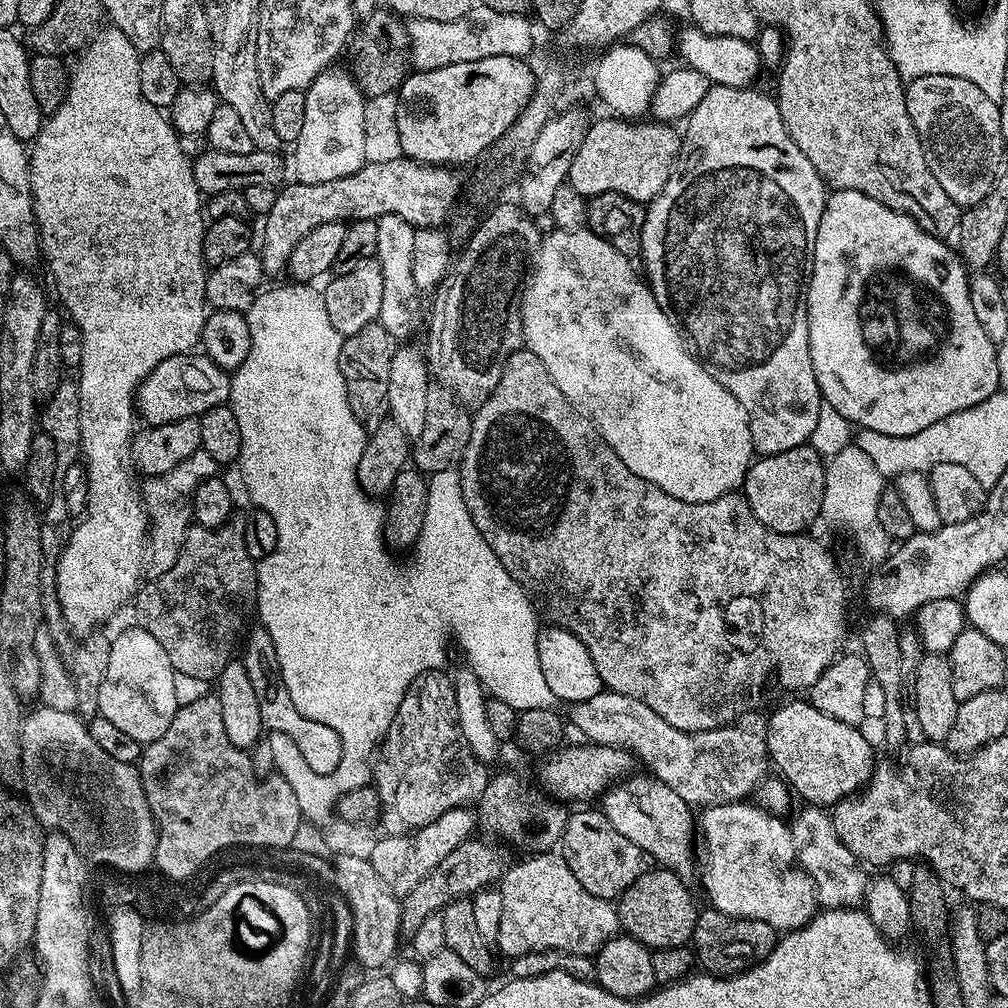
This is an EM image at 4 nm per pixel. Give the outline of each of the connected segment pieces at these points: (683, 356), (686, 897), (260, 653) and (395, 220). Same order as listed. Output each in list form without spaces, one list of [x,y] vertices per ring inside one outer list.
[[[587,227],[566,230],[556,228],[552,233],[541,239],[540,247],[534,253],[534,263],[530,268],[530,275],[526,280],[526,287],[522,292],[520,313],[522,314],[522,330],[524,331],[524,344],[527,351],[538,354],[542,358],[542,366],[550,370],[550,378],[554,378],[554,386],[566,394],[568,401],[578,409],[583,416],[592,419],[592,425],[602,434],[602,438],[638,474],[638,478],[646,478],[646,482],[654,482],[666,494],[674,498],[682,498],[682,502],[701,504],[716,500],[728,492],[736,492],[743,485],[744,476],[754,459],[754,449],[750,438],[750,422],[746,418],[746,410],[742,410],[742,402],[718,382],[710,373],[696,361],[692,355],[675,319],[654,298],[652,289],[642,279],[641,273],[632,269],[633,261],[622,255],[610,242],[606,242],[597,232]]]
[[[663,867],[649,869],[619,897],[617,912],[620,915],[621,929],[653,950],[685,947],[692,939],[694,922],[697,921],[700,912],[684,882],[685,879],[673,870]]]
[[[257,628],[249,636],[244,652],[240,654],[240,659],[246,666],[246,674],[249,675],[250,682],[253,683],[254,694],[257,695],[258,706],[261,707],[262,724],[265,731],[274,734],[284,733],[287,737],[293,738],[295,746],[301,751],[302,758],[306,759],[310,770],[314,770],[319,776],[333,772],[342,760],[341,736],[332,726],[306,718],[298,712],[281,678],[274,642],[271,641],[268,632],[263,628]]]
[[[386,214],[376,220],[378,226],[378,250],[375,261],[382,270],[382,310],[378,323],[393,338],[408,336],[416,327],[421,327],[420,300],[422,294],[418,286],[414,286],[414,234],[416,228],[406,218]]]

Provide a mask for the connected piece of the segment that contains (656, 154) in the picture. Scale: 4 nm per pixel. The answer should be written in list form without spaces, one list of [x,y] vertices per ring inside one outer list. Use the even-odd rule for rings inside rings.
[[[609,119],[600,120],[597,124],[596,121],[589,123],[586,138],[582,138],[582,146],[578,146],[578,154],[574,154],[574,162],[570,162],[570,174],[566,183],[574,186],[574,190],[578,190],[578,194],[582,194],[585,198],[613,192],[647,205],[664,189],[677,167],[678,157],[682,152],[681,133],[675,132],[675,127],[671,123],[640,124],[642,122],[633,122],[631,119]]]

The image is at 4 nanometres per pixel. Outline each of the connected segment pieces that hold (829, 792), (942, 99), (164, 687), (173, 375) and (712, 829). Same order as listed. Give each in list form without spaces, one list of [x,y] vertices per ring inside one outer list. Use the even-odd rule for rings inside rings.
[[[807,699],[792,700],[784,704],[768,720],[768,729],[763,729],[762,735],[768,747],[768,759],[774,765],[789,789],[797,797],[800,796],[808,806],[831,806],[840,800],[859,792],[876,767],[877,757],[872,757],[872,744],[860,733],[861,729],[854,724],[838,722],[838,718],[830,718],[830,714],[822,714]]]
[[[930,74],[926,78],[907,81],[904,97],[910,122],[914,122],[914,130],[922,142],[926,162],[942,190],[946,190],[961,209],[982,202],[990,191],[988,156],[1005,147],[999,103],[986,98],[974,82],[946,74]]]
[[[139,626],[128,628],[125,632],[120,632],[112,640],[110,650],[110,662],[106,662],[106,674],[102,678],[102,686],[98,690],[96,707],[99,715],[110,718],[114,726],[119,726],[130,738],[137,740],[141,746],[153,744],[162,734],[166,734],[166,726],[174,722],[174,714],[177,710],[176,699],[174,698],[174,678],[177,671],[173,668],[166,650],[162,650],[162,642],[154,638]]]
[[[181,354],[162,362],[140,383],[136,392],[136,407],[145,425],[169,424],[182,418],[199,418],[206,410],[229,403],[232,377],[219,368],[206,354]]]
[[[747,801],[707,805],[698,818],[698,828],[704,840],[702,884],[709,905],[728,916],[746,917],[766,922],[781,933],[807,924],[818,911],[815,882],[797,863],[792,829],[779,815],[765,811]]]

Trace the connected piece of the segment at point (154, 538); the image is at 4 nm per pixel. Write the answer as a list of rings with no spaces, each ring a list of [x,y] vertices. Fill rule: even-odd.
[[[204,451],[190,454],[186,462],[178,462],[174,470],[166,470],[161,476],[147,477],[142,484],[144,511],[150,521],[150,564],[156,567],[157,573],[170,570],[184,545],[188,529],[192,527],[192,495],[205,476],[215,473],[218,465],[210,454]]]

